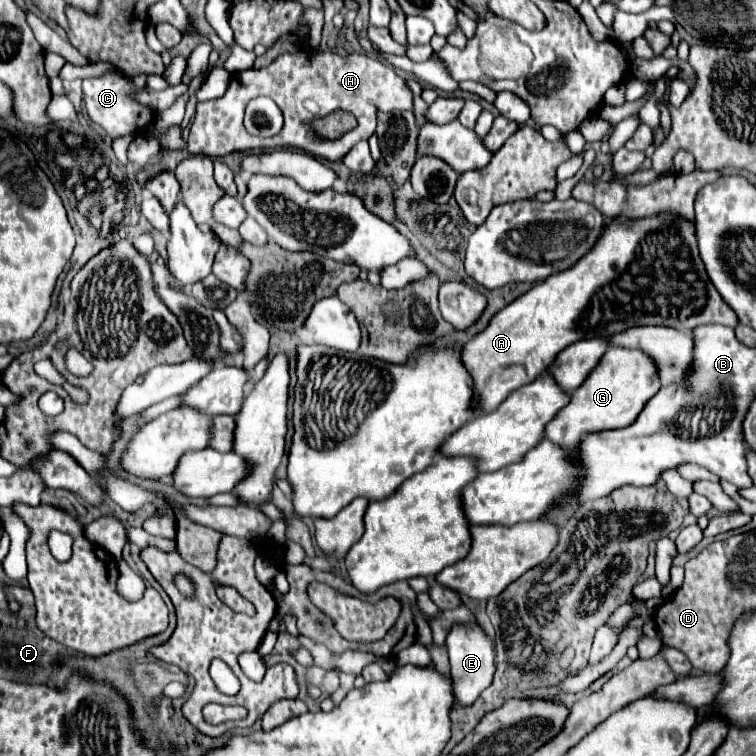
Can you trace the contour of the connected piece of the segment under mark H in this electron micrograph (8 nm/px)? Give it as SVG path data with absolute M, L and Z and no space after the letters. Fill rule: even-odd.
M303 48L299 54L281 54L273 64L265 68L249 68L233 74L225 96L197 104L195 120L189 128L187 150L189 154L221 158L233 150L297 148L303 152L311 152L317 158L339 162L359 140L367 140L373 134L377 110L391 112L411 108L413 94L407 88L405 78L401 78L397 72L393 72L379 60L361 54L351 54L343 58L333 52L311 52ZM255 96L271 98L283 112L285 124L281 132L273 138L255 138L249 136L243 128L243 110L247 102ZM335 110L351 112L357 118L357 128L347 132L343 138L323 140L305 126L305 120L323 118Z

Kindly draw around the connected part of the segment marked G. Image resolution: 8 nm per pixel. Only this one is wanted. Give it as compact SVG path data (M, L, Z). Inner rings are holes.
M609 346L607 350L609 352L601 356L587 380L571 394L569 404L563 406L563 410L559 410L559 414L545 426L543 438L567 450L571 456L579 454L579 442L585 434L631 426L647 400L661 388L655 364L641 350L627 350L619 346Z

